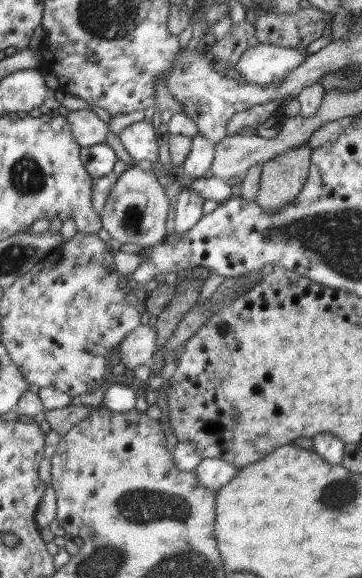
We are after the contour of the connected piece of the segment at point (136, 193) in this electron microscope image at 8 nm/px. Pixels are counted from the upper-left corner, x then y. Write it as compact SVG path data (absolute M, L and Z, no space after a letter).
M138 164L128 166L116 177L115 185L106 197L104 209L101 211L102 227L113 239L122 244L136 243L143 248L162 243L167 233L167 215L169 215L169 197L165 189L157 181L158 174L147 172Z

